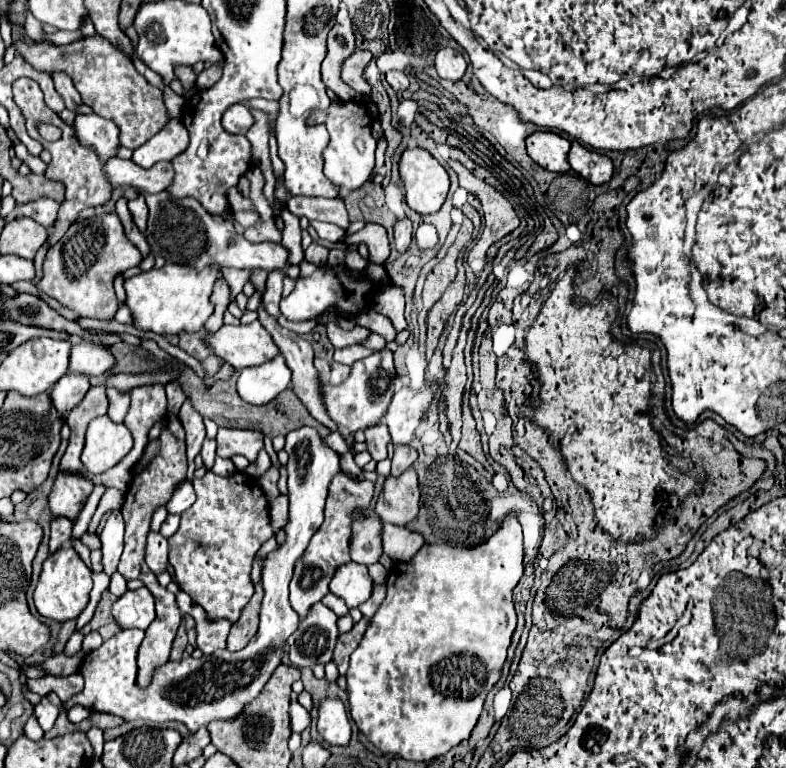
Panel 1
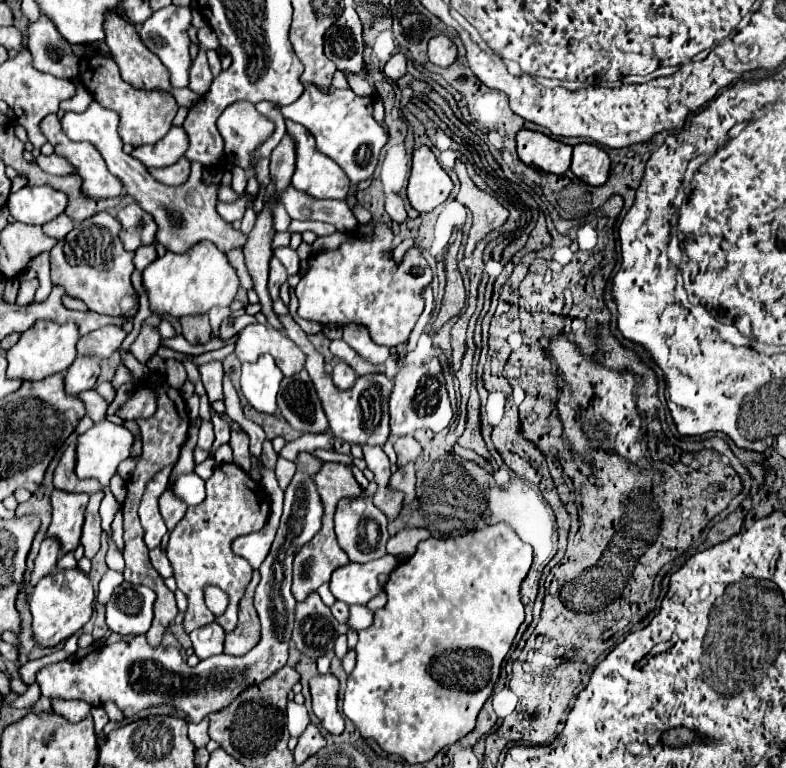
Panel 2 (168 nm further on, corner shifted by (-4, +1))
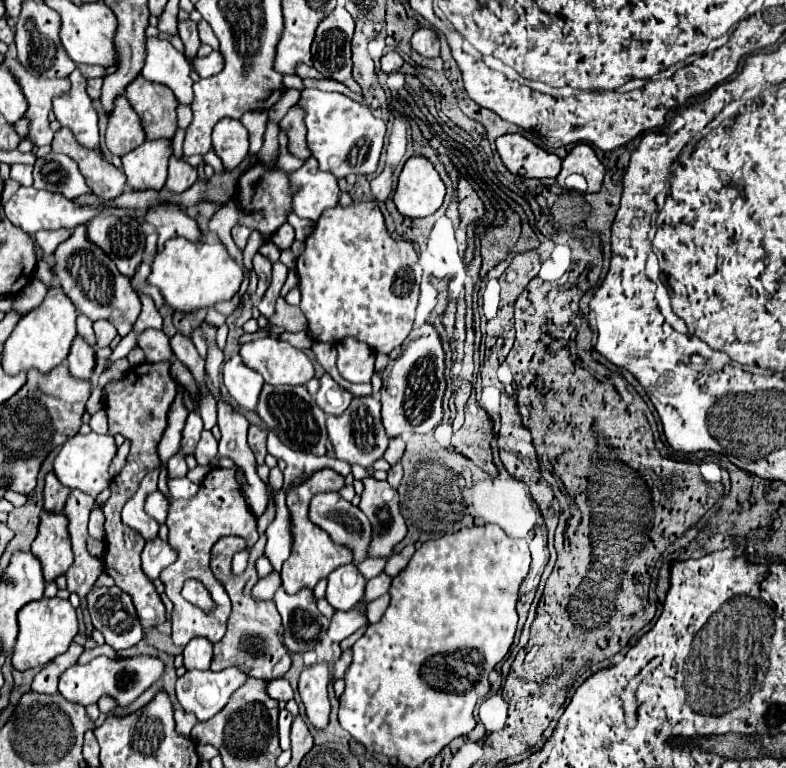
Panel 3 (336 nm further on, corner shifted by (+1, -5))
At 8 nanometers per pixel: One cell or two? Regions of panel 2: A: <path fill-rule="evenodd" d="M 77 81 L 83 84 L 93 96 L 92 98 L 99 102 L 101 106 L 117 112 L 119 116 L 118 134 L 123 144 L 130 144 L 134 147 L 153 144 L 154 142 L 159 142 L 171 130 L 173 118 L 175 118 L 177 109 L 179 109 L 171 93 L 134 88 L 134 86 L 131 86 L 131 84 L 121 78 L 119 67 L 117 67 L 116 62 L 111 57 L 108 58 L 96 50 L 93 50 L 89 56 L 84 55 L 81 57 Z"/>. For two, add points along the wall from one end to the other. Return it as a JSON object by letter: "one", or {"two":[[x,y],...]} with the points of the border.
{"A":"one"}

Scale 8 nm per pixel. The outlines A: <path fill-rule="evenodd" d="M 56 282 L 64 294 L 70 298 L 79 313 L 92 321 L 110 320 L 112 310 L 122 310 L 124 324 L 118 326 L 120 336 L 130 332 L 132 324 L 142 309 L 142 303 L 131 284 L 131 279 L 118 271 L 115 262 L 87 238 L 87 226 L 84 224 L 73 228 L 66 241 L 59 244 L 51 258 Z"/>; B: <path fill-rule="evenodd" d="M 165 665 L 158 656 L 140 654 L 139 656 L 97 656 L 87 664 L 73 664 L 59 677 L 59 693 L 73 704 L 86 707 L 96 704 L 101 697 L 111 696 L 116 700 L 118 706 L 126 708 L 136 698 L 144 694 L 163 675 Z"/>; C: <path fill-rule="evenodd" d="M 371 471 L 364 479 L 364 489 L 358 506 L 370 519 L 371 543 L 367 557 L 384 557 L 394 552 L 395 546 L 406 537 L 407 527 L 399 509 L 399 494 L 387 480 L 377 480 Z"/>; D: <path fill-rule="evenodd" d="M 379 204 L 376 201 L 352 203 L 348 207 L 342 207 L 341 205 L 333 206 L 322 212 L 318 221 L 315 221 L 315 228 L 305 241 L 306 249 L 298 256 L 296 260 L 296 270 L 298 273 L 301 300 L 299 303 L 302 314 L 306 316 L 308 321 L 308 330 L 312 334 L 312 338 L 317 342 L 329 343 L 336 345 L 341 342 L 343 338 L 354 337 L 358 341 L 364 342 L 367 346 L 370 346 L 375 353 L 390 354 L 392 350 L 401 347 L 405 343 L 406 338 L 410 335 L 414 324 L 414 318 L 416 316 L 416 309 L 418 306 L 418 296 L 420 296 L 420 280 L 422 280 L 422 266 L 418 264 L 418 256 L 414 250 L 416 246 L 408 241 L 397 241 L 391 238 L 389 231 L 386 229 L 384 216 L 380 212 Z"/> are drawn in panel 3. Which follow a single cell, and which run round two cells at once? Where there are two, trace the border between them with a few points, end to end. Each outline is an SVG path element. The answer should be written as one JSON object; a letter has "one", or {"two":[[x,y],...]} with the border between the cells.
{"A":"one","B":"one","C":"one","D":"one"}

